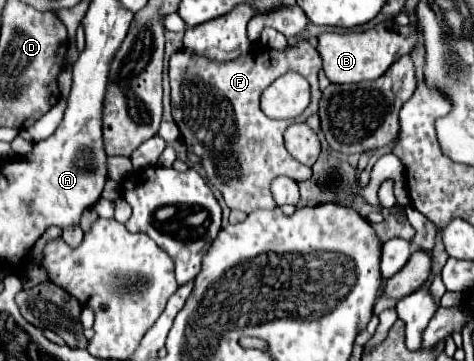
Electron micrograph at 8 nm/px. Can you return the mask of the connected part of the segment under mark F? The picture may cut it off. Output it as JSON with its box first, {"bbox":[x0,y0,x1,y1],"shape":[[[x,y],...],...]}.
{"bbox":[169,39,321,213],"shape":[[[297,39],[297,43],[287,45],[285,51],[273,51],[263,45],[257,45],[253,51],[229,63],[217,63],[183,49],[177,49],[169,57],[171,107],[183,143],[187,145],[187,151],[201,155],[207,179],[223,193],[227,207],[243,213],[277,207],[269,191],[269,185],[277,175],[287,175],[293,181],[307,181],[311,177],[311,167],[293,159],[283,145],[283,133],[293,123],[289,123],[289,119],[273,121],[261,113],[259,97],[263,89],[287,71],[295,71],[309,81],[311,103],[305,113],[295,119],[295,123],[305,123],[309,115],[317,113],[321,97],[317,83],[321,57],[309,41]]]}

